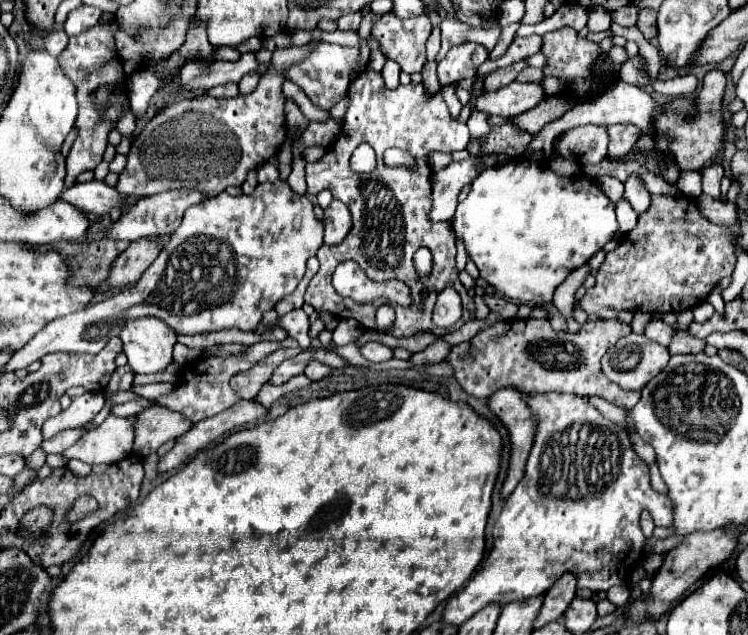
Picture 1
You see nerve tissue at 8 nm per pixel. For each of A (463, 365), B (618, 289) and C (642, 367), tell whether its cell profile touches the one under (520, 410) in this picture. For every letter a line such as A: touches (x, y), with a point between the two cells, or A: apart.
A: touches (512, 388)
B: apart
C: apart

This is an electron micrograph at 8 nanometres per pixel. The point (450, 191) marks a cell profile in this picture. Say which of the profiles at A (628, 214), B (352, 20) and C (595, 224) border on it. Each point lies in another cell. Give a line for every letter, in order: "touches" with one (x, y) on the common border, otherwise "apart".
A: apart
B: apart
C: touches (454, 213)

